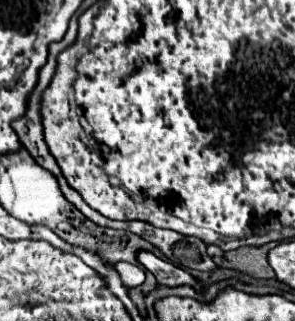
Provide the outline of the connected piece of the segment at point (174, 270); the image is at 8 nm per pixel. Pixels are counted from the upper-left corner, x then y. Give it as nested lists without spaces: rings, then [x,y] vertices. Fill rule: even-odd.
[[[138,252],[138,262],[148,270],[152,272],[156,278],[158,278],[158,284],[160,286],[192,286],[196,292],[202,292],[206,286],[202,282],[198,282],[192,274],[188,274],[186,270],[170,264],[170,262],[164,262],[160,258],[156,258],[154,254],[150,252]]]

